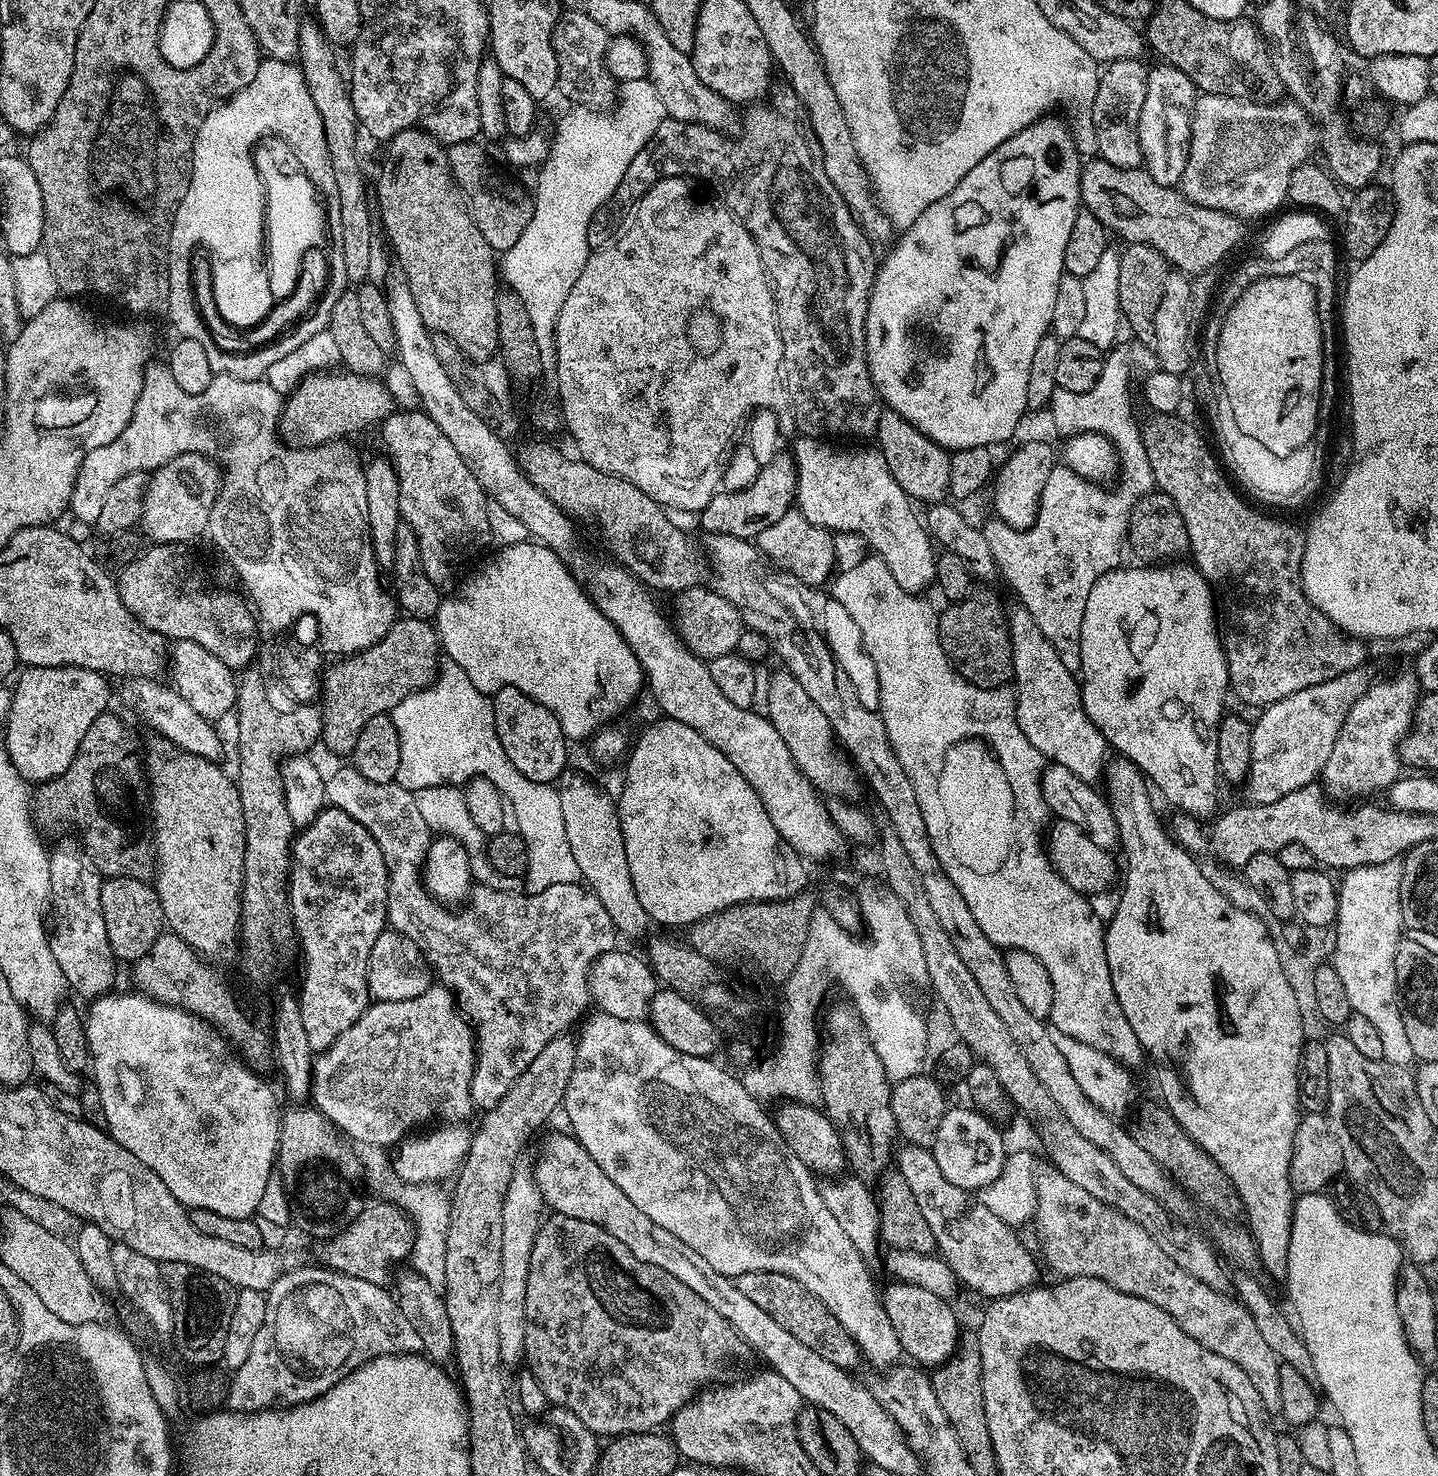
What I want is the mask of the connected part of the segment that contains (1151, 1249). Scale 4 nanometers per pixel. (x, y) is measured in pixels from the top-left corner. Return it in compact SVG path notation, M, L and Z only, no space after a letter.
M1054 1166L1047 1167L1041 1167L1036 1174L1034 1225L1036 1224L1036 1232L1040 1235L1040 1248L1044 1251L1044 1260L1054 1271L1060 1272L1056 1274L1064 1278L1093 1276L1102 1280L1106 1276L1104 1256L1132 1256L1129 1258L1128 1264L1124 1260L1117 1262L1117 1278L1115 1277L1115 1279L1117 1281L1125 1279L1120 1282L1128 1290L1152 1288L1151 1295L1163 1308L1168 1309L1170 1318L1174 1318L1174 1322L1178 1322L1178 1326L1182 1326L1182 1330L1186 1330L1186 1334L1190 1334L1190 1338L1194 1338L1194 1342L1202 1342L1202 1346L1206 1346L1206 1350L1214 1350L1214 1354L1222 1354L1222 1358L1230 1358L1230 1362L1234 1362L1234 1366L1240 1367L1245 1372L1246 1378L1250 1378L1250 1382L1254 1382L1254 1390L1258 1390L1269 1417L1279 1417L1282 1410L1281 1383L1279 1382L1282 1361L1274 1354L1274 1350L1270 1350L1270 1345L1262 1339L1258 1326L1254 1326L1254 1318L1250 1318L1248 1311L1240 1305L1240 1301L1223 1292L1210 1290L1210 1286L1206 1286L1206 1282L1198 1282L1198 1278L1186 1274L1186 1270L1182 1270L1182 1266L1178 1266L1178 1262L1167 1258L1160 1259L1161 1261L1147 1260L1144 1256L1159 1257L1161 1251L1158 1242L1154 1242L1154 1238L1145 1228L1138 1226L1138 1222L1130 1222L1130 1218L1123 1216L1116 1208L1111 1208L1098 1198L1086 1194L1086 1190L1082 1190L1082 1186L1070 1182L1070 1178L1066 1178L1066 1174L1062 1174Z

